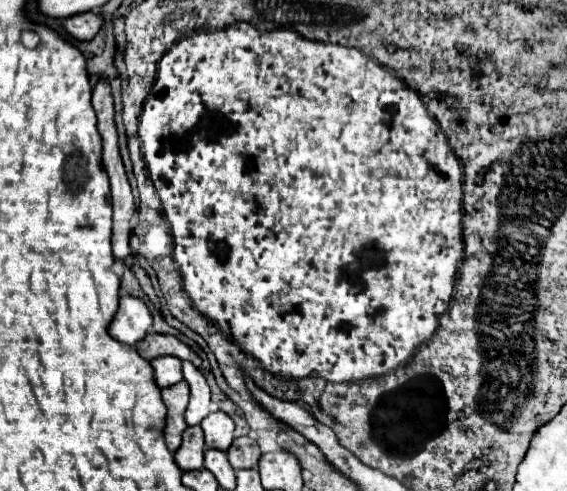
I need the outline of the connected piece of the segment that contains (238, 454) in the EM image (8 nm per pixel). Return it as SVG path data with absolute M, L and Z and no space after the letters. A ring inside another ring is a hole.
M235 437L231 447L227 449L227 457L233 469L253 469L257 467L257 461L261 457L259 445L253 437Z

